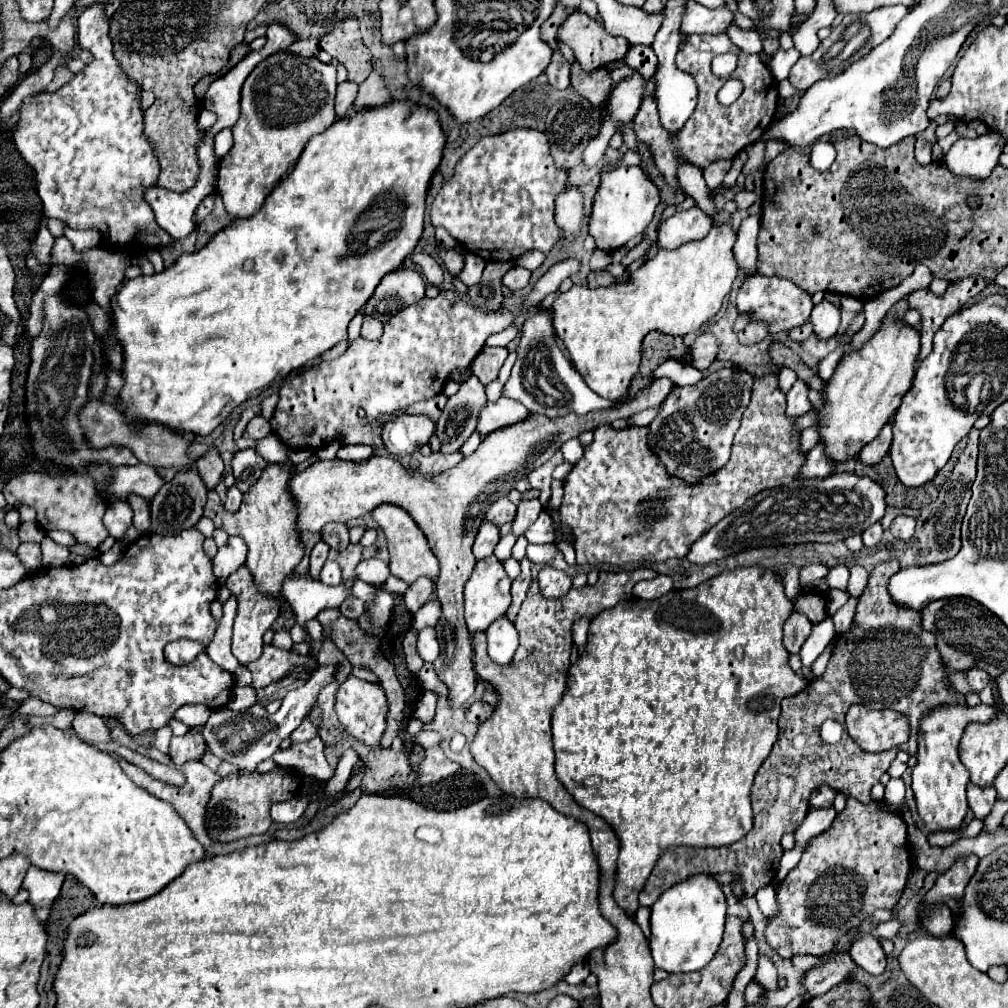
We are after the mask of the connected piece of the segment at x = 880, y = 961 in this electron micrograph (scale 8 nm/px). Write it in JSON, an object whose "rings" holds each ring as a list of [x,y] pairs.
{"rings":[[[862,933],[860,939],[852,943],[850,957],[858,967],[868,971],[870,975],[880,975],[886,967],[886,955],[884,955],[878,939],[870,933]]]}

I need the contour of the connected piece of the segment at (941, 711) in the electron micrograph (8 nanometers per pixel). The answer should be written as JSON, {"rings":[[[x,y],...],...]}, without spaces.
{"rings":[[[938,705],[926,715],[922,715],[916,767],[912,769],[912,789],[918,803],[918,815],[928,831],[952,831],[962,823],[968,811],[966,785],[970,783],[970,777],[966,767],[960,763],[958,743],[968,723],[989,723],[992,721],[992,715],[994,707],[986,705]]]}

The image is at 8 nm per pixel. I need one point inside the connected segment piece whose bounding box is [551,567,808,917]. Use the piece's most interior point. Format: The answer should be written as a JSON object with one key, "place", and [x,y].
{"place":[687,687]}

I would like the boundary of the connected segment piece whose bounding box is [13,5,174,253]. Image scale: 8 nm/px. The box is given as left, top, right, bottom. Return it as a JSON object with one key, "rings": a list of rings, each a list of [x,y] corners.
{"rings":[[[92,5],[88,7],[80,17],[78,17],[78,41],[80,47],[88,49],[94,56],[92,63],[88,63],[80,73],[76,73],[64,87],[60,87],[58,91],[54,93],[48,93],[48,91],[42,91],[42,93],[36,93],[36,101],[34,103],[28,103],[28,105],[22,105],[20,108],[20,123],[17,124],[17,129],[13,134],[13,139],[16,141],[16,147],[20,151],[20,155],[26,159],[26,163],[34,169],[34,175],[36,175],[36,189],[38,189],[38,195],[42,199],[42,205],[44,205],[44,215],[46,217],[54,217],[54,219],[60,219],[62,223],[66,223],[68,227],[72,229],[96,229],[102,239],[100,239],[100,247],[102,249],[108,249],[108,251],[124,251],[126,247],[134,245],[138,249],[146,249],[146,247],[152,247],[152,249],[162,249],[170,243],[174,243],[174,237],[168,235],[154,219],[154,213],[152,209],[148,207],[146,199],[144,199],[144,191],[148,187],[154,187],[156,181],[158,181],[158,173],[160,173],[160,163],[158,163],[158,157],[156,157],[156,149],[152,147],[154,143],[144,135],[144,113],[140,109],[140,91],[142,87],[128,79],[128,75],[122,71],[120,63],[114,59],[113,43],[108,37],[108,19],[104,17],[104,5]]]}

